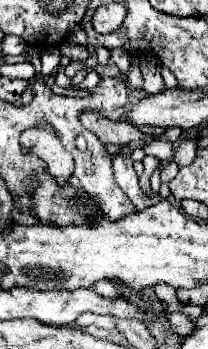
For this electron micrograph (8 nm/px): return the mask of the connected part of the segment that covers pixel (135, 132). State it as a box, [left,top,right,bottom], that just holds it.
[80,110,156,144]

